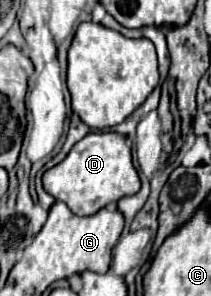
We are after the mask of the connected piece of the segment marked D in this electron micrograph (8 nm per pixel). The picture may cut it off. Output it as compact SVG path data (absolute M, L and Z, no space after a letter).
M114 131L88 133L70 149L62 163L50 167L42 175L42 183L46 193L50 193L56 201L66 203L76 215L92 215L108 203L134 195L140 189L130 147L126 145L126 139Z

